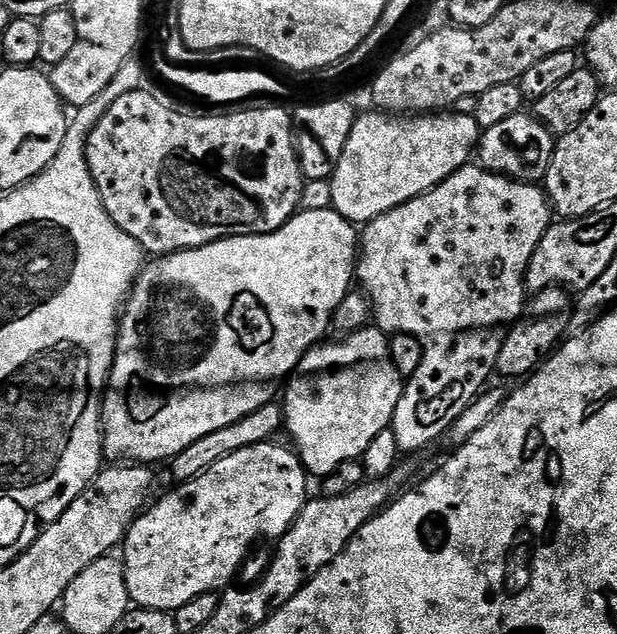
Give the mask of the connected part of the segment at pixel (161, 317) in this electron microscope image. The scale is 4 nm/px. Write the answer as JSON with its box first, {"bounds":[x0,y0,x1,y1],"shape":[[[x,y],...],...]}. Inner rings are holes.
{"bounds":[103,208,361,463],"shape":[[[329,208],[321,211],[309,211],[303,209],[296,212],[295,216],[290,217],[281,228],[272,233],[258,233],[257,235],[245,235],[244,237],[223,237],[220,241],[209,243],[205,247],[197,247],[196,249],[182,249],[176,253],[159,255],[154,258],[152,263],[144,264],[138,279],[135,281],[135,286],[131,288],[131,295],[127,298],[125,308],[122,310],[119,319],[119,339],[115,343],[115,362],[111,368],[111,375],[107,391],[103,395],[103,456],[104,458],[113,460],[115,463],[151,463],[147,461],[163,461],[170,462],[172,457],[176,457],[181,451],[185,451],[185,447],[189,447],[189,443],[197,443],[197,439],[205,439],[205,435],[213,435],[213,431],[221,431],[221,427],[229,427],[229,423],[237,423],[241,419],[245,419],[245,415],[249,415],[253,411],[257,411],[257,407],[262,405],[272,404],[275,393],[275,384],[279,380],[290,378],[292,374],[298,370],[299,365],[303,361],[303,357],[309,350],[315,348],[328,336],[327,328],[332,328],[335,320],[335,312],[337,307],[341,307],[341,303],[347,298],[347,294],[352,292],[353,282],[357,277],[357,258],[361,252],[361,237],[357,232],[356,226],[345,220],[337,210]]]}

